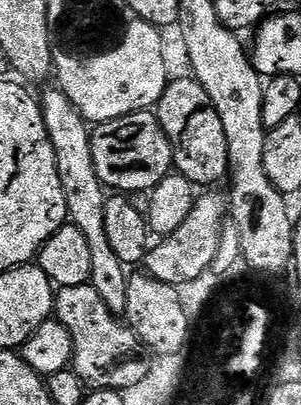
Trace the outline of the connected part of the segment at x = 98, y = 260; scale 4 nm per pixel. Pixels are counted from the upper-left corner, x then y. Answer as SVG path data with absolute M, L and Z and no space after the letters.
M52 87L41 93L43 118L49 131L49 139L53 143L53 151L57 159L57 175L61 175L61 191L65 191L65 207L70 224L77 227L88 243L90 256L90 285L105 299L105 307L116 315L127 312L129 292L129 269L117 259L113 246L109 243L109 235L105 235L105 207L109 196L108 190L98 178L91 150L92 130L89 123L73 107L73 103L63 94L62 89Z

